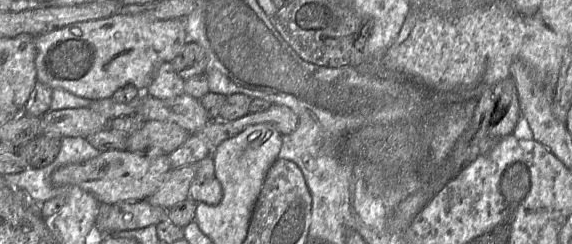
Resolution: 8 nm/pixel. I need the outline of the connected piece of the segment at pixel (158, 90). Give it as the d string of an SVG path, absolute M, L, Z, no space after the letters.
M171 62L161 63L143 95L168 100L184 94L185 80L178 76Z

